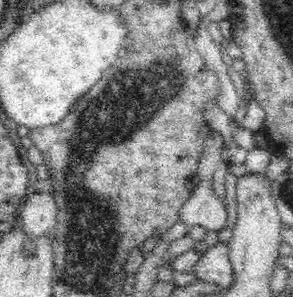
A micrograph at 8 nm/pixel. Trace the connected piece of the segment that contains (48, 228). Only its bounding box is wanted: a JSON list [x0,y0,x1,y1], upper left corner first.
[19,192,58,234]

